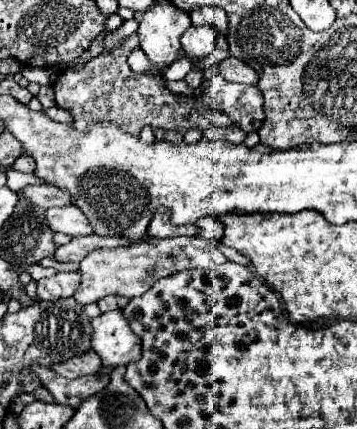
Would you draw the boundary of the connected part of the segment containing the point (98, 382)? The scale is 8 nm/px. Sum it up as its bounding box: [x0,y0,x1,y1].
[32,364,108,408]

